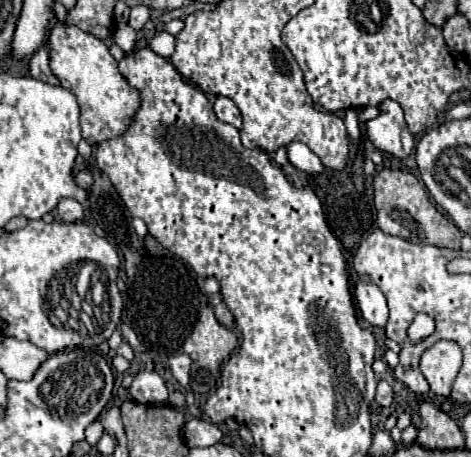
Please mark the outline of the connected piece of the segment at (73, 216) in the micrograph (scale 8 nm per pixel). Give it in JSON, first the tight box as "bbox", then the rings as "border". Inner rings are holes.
{"bbox":[57,198,83,222],"border":[[[63,198],[57,204],[57,216],[65,222],[77,222],[83,218],[83,206],[73,198]]]}

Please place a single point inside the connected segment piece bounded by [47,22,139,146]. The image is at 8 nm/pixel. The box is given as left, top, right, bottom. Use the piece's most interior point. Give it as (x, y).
(81, 61)

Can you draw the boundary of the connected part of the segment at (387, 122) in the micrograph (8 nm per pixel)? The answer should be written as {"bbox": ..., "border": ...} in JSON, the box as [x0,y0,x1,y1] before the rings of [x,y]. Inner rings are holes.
{"bbox":[367,100,415,158],"border":[[[387,100],[385,112],[367,122],[367,138],[381,152],[393,154],[397,158],[407,158],[415,148],[415,138],[407,130],[403,110],[397,102]]]}

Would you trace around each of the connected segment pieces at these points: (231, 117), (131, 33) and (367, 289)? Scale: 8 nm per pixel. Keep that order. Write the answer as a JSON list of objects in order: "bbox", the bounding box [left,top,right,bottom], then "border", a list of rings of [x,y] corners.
[{"bbox":[213,96,241,128],"border":[[[217,96],[213,102],[213,110],[221,122],[227,122],[235,128],[241,128],[241,112],[239,108],[225,96]]]},{"bbox":[113,24,135,52],"border":[[[117,24],[117,28],[113,28],[113,42],[123,50],[123,52],[129,52],[135,44],[135,30],[129,26],[129,24]]]},{"bbox":[355,276,387,328],"border":[[[359,276],[355,284],[355,300],[361,310],[363,320],[373,328],[385,328],[387,322],[387,302],[383,292],[365,276]]]}]

